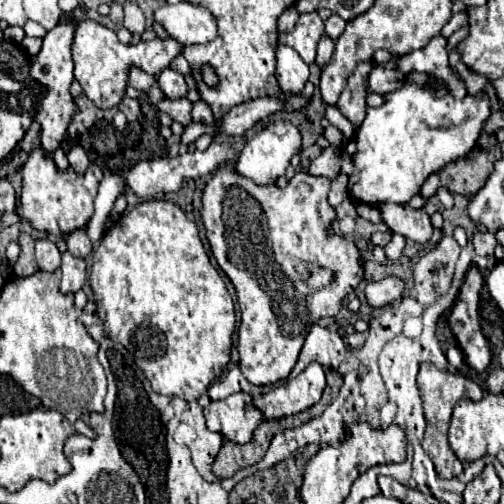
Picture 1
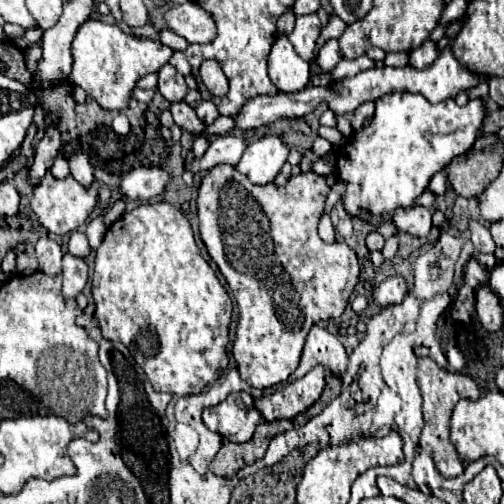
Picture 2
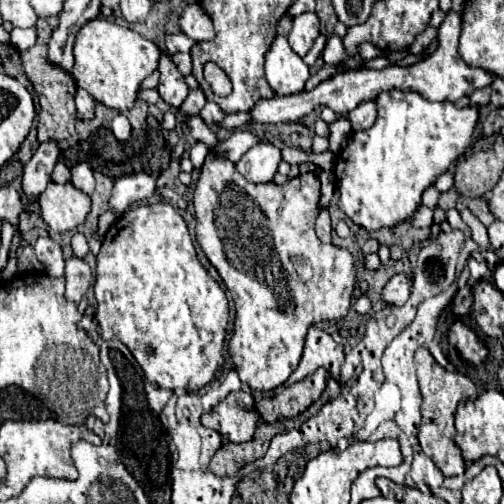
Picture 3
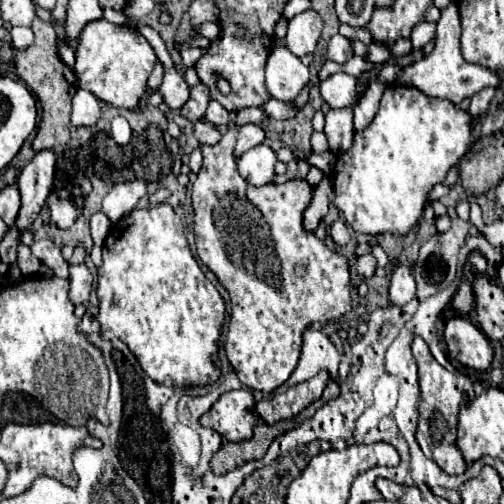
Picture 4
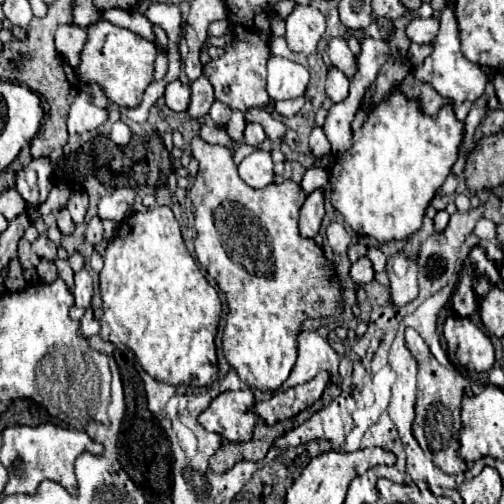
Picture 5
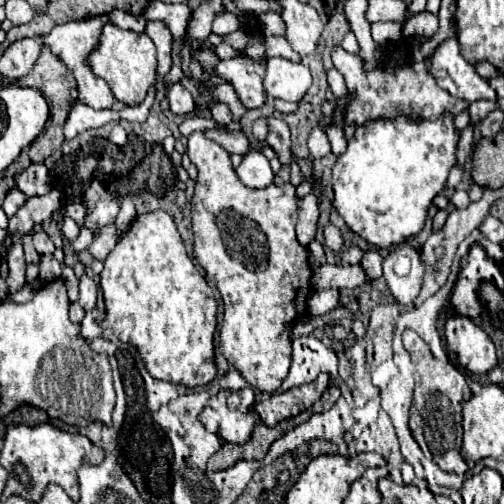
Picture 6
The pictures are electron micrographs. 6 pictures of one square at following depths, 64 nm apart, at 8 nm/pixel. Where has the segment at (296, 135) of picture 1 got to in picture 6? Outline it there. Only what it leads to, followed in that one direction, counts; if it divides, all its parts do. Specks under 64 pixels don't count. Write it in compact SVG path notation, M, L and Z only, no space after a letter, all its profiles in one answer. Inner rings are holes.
M250 152L242 158L240 166L236 168L236 174L242 184L248 188L266 188L274 182L274 172L268 164L268 158L262 152Z

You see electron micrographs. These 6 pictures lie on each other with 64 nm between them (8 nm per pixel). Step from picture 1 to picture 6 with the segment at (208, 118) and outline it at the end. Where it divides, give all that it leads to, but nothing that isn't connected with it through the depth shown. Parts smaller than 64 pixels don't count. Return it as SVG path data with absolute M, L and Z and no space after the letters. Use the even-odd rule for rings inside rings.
M218 102L214 108L212 108L212 118L216 120L216 124L220 126L220 128L226 128L226 126L230 126L232 124L232 112L230 112L230 108L226 106L226 104L222 104L222 102Z

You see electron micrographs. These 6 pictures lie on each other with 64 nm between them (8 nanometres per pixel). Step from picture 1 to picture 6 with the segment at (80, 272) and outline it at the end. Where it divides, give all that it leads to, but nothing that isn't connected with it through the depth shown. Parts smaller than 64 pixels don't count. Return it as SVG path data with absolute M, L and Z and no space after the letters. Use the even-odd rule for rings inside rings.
M82 276L78 304L88 312L88 310L92 310L96 306L96 298L98 298L98 286L88 276Z

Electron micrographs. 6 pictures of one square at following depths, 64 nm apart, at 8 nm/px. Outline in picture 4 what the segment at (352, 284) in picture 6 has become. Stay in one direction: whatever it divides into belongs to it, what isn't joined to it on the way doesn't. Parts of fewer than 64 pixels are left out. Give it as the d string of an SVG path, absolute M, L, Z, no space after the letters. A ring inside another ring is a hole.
M366 254L366 256L360 256L358 262L356 262L356 272L362 280L366 278L372 278L374 276L374 270L376 270L376 260L372 254Z

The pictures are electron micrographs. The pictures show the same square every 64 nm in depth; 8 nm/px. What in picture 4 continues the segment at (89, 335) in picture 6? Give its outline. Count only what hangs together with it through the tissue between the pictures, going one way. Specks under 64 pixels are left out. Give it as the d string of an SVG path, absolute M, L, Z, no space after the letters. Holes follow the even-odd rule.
M88 306L88 310L86 310L84 318L82 318L80 326L78 326L78 330L80 330L80 332L90 334L90 332L98 332L98 330L100 330L100 324L98 324L98 320L96 320L96 312L98 312L98 308Z

